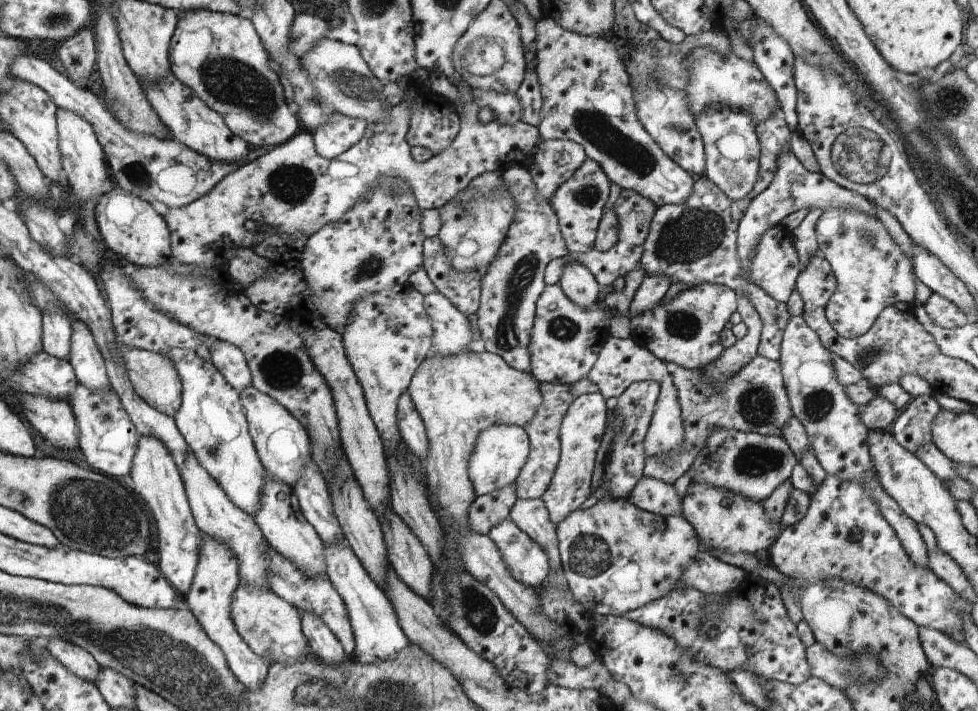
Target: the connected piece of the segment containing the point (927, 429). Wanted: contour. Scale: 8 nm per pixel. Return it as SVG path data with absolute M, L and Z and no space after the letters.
M920 395L909 401L890 426L896 442L914 453L931 442L931 424L942 410L934 395Z

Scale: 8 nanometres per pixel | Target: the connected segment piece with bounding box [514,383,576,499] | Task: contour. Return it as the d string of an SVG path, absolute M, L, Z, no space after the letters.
M541 383L543 398L542 404L534 413L532 420L524 426L528 434L530 452L528 460L518 473L515 483L515 495L518 499L541 499L546 489L550 486L555 468L557 467L561 455L561 442L559 431L568 408L576 398L570 391L570 383Z

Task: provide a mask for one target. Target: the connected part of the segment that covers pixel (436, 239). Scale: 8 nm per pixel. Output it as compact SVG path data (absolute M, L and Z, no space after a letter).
M438 235L426 237L424 270L437 290L446 295L462 314L476 313L481 306L482 278L474 269L455 269L446 252L447 248Z

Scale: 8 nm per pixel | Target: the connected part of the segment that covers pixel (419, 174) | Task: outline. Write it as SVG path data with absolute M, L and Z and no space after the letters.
M464 85L455 87L458 89L461 100L461 128L455 140L441 153L435 154L424 162L418 162L413 158L412 147L406 138L411 115L409 104L412 98L410 95L407 95L404 102L401 103L393 128L385 127L382 123L369 122L363 139L337 157L331 159L323 157L316 149L313 133L308 130L302 131L300 134L295 134L295 137L290 138L289 141L269 148L262 156L244 163L233 173L222 177L209 193L197 198L196 201L183 207L162 211L172 235L172 258L183 265L204 267L206 271L218 265L228 264L237 248L246 247L249 244L255 245L244 230L246 220L254 220L258 223L256 236L258 234L261 236L271 231L272 228L278 230L277 234L304 231L307 236L313 235L324 225L337 221L344 216L344 213L348 213L384 175L404 179L423 209L439 209L483 172L498 170L503 172L511 166L528 167L532 164L538 146L542 142L539 129L521 120L515 125L503 125L496 120L482 124L479 119L479 106L475 101L472 87Z

